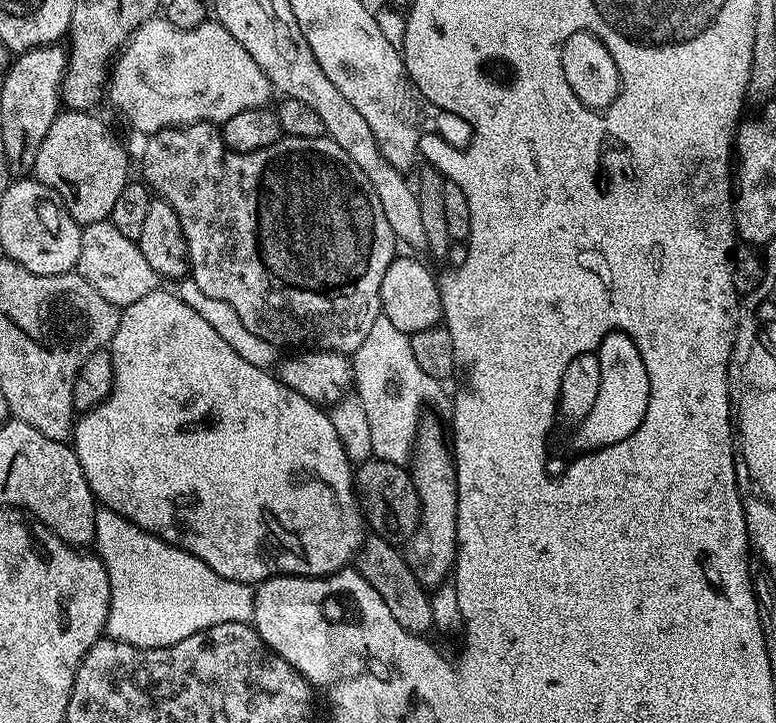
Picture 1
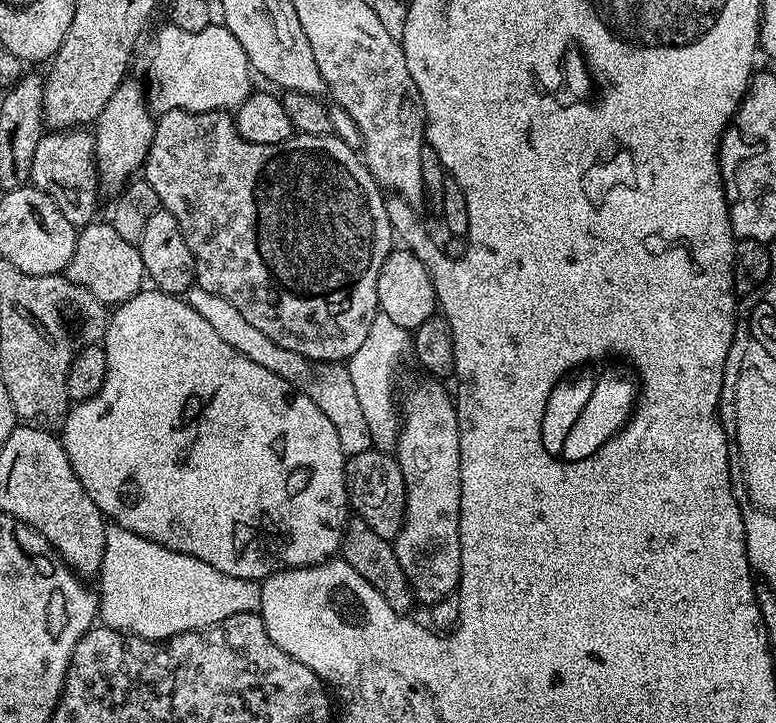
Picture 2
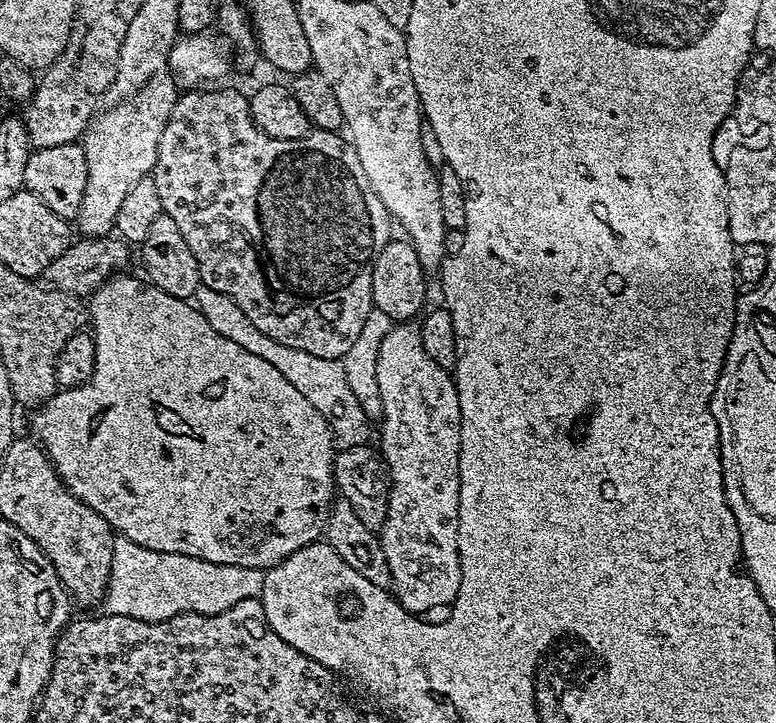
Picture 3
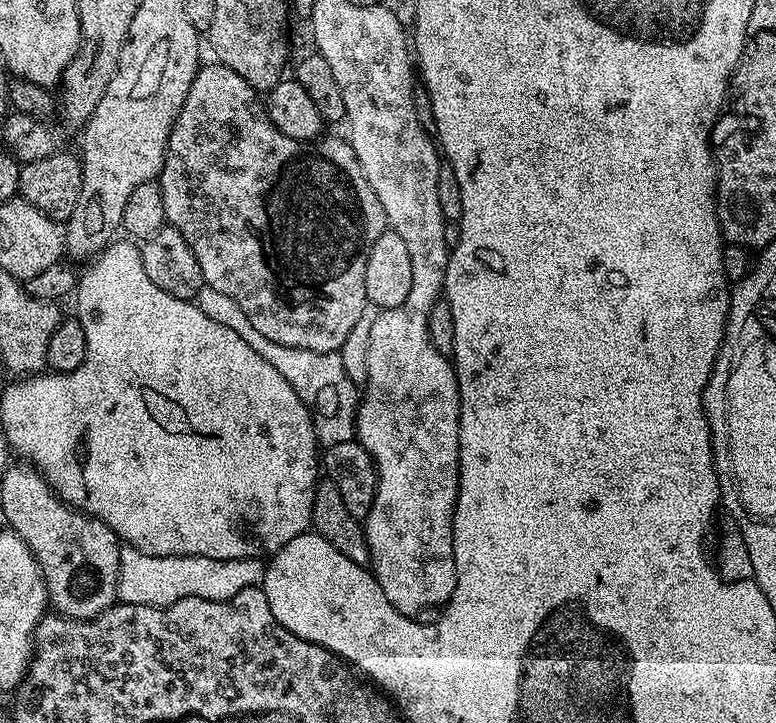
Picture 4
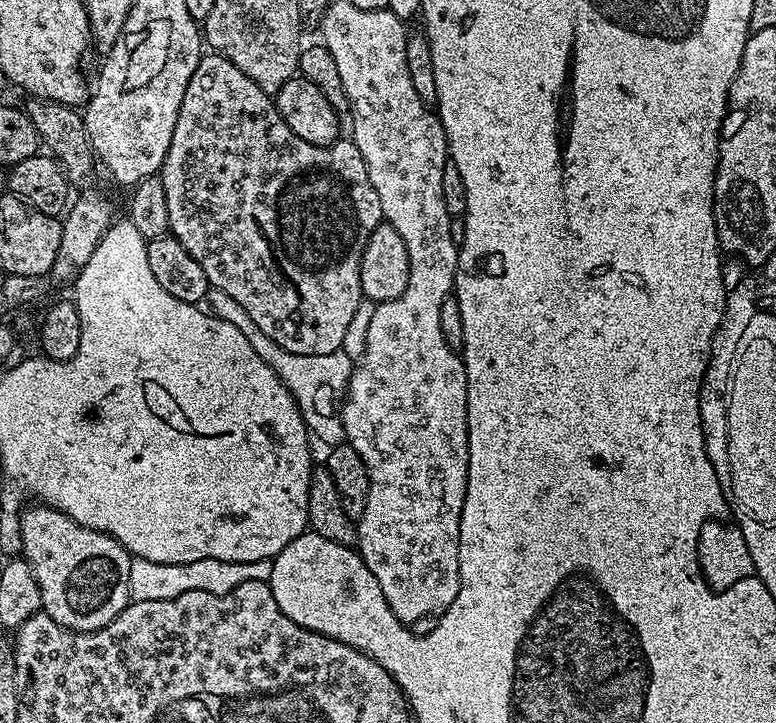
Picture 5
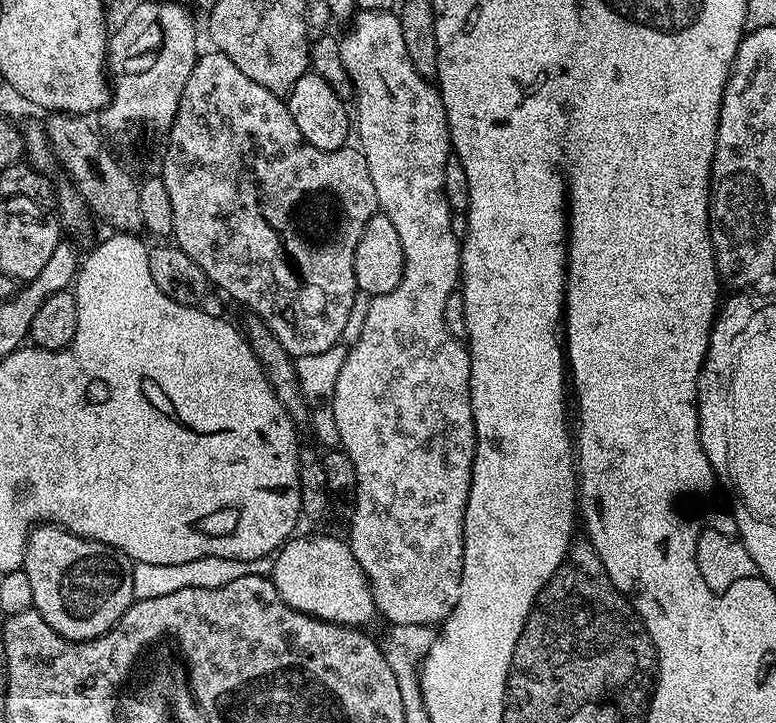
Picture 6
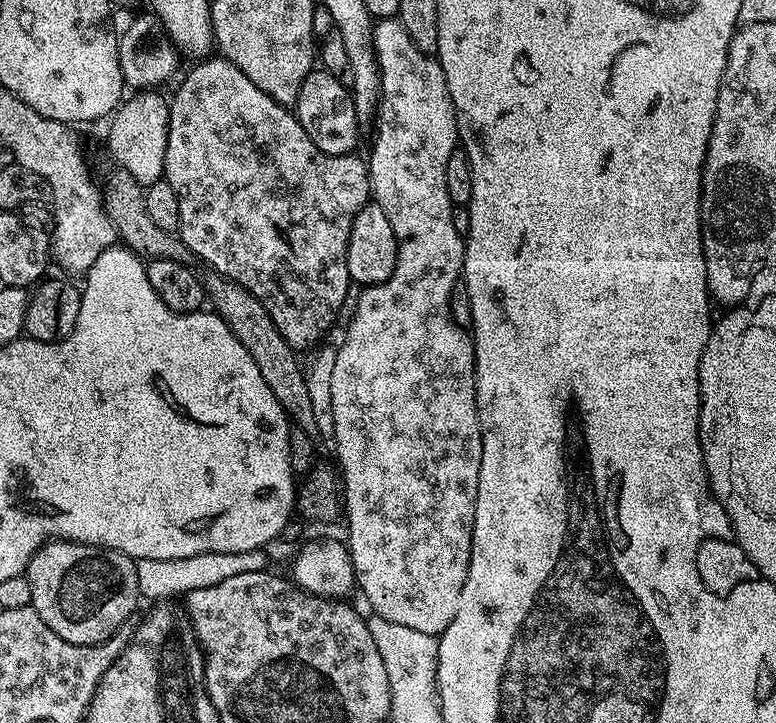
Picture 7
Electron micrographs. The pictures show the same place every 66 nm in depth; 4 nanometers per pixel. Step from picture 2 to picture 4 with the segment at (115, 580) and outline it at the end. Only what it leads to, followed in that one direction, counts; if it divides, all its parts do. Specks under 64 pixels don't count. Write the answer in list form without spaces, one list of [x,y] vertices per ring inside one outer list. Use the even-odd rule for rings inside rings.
[[[136,548],[120,549],[118,600],[121,604],[168,608],[184,598],[212,596],[212,562],[201,556],[151,556]]]

